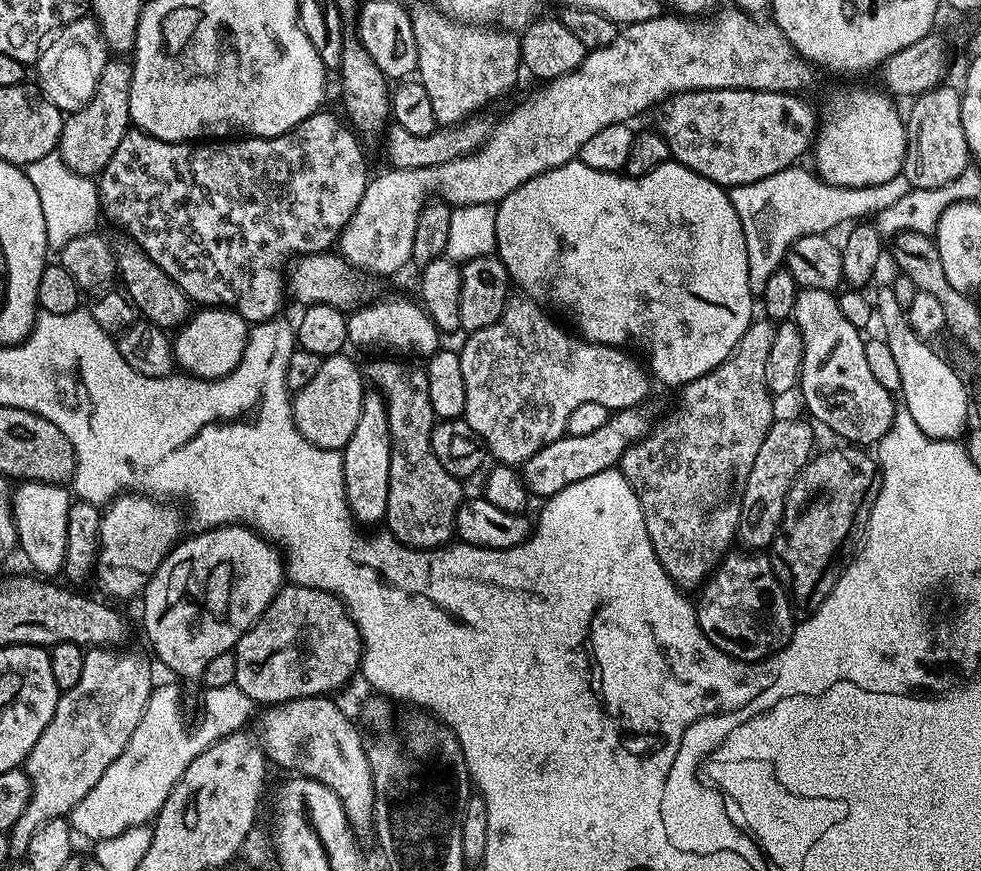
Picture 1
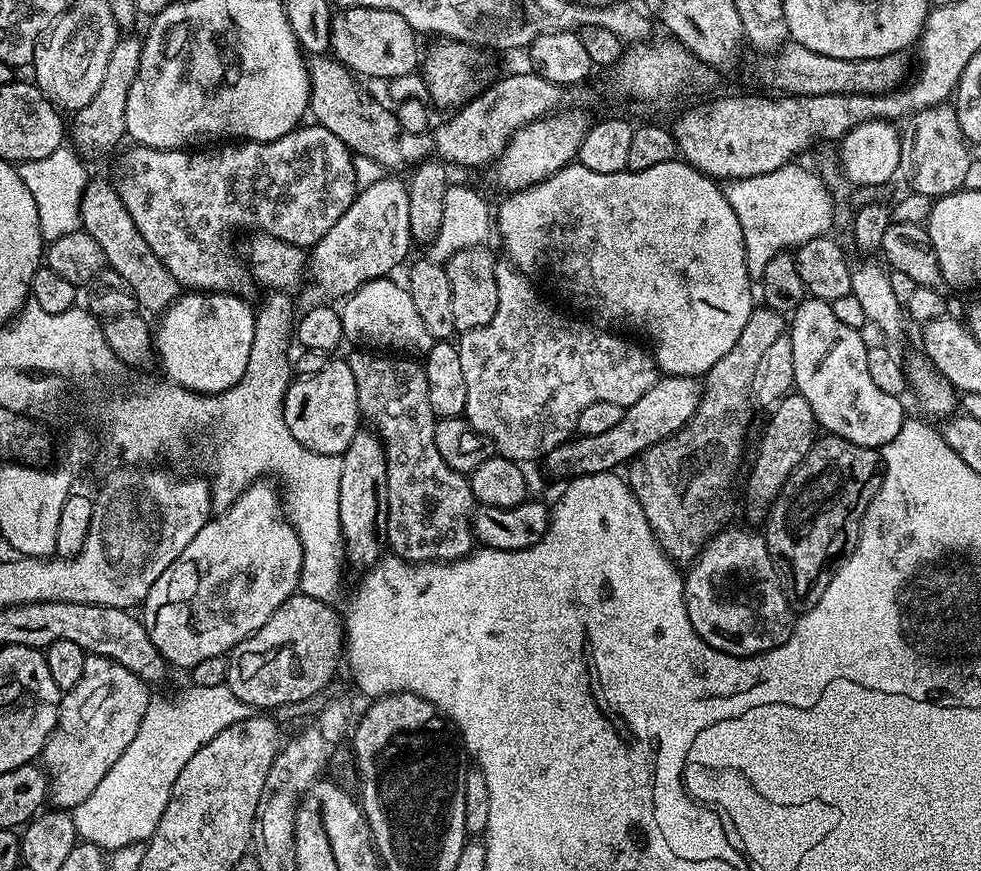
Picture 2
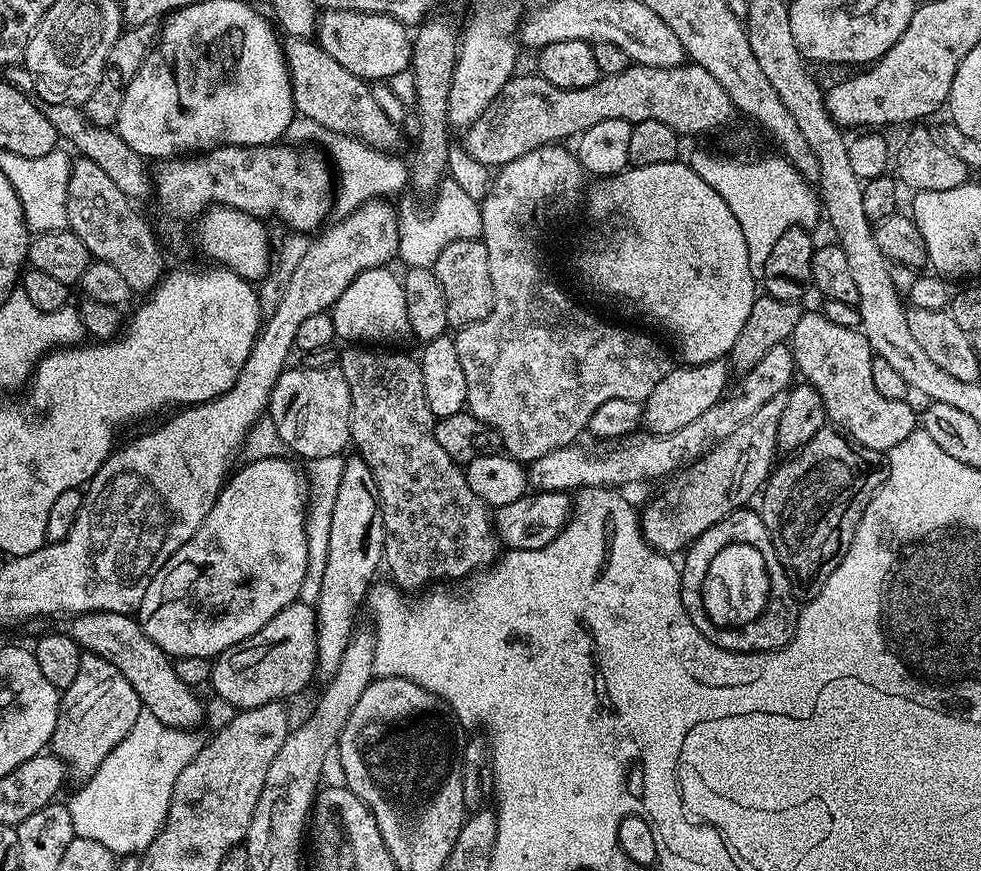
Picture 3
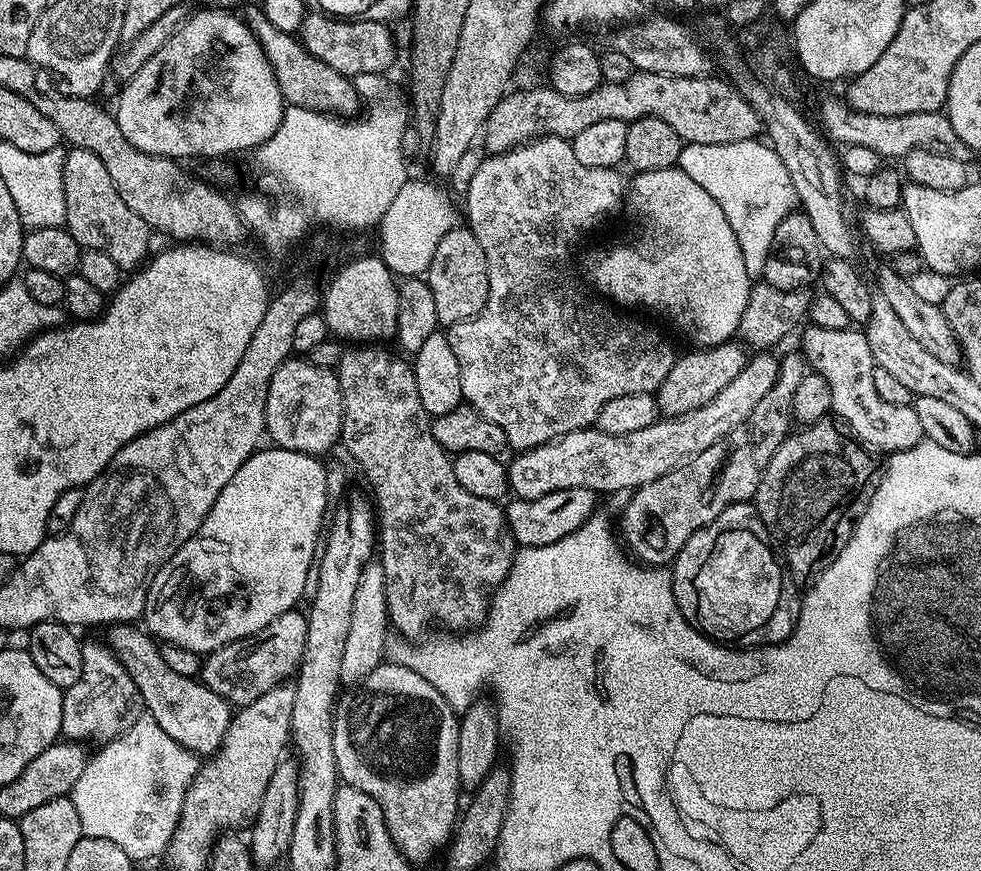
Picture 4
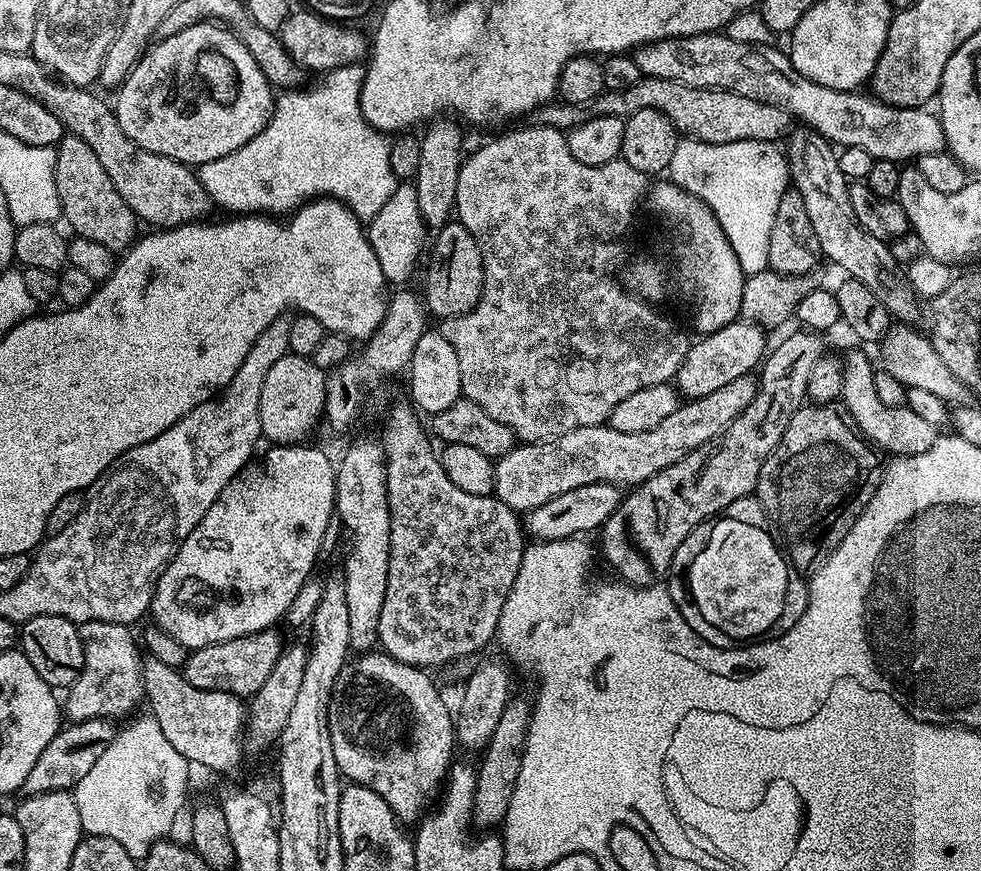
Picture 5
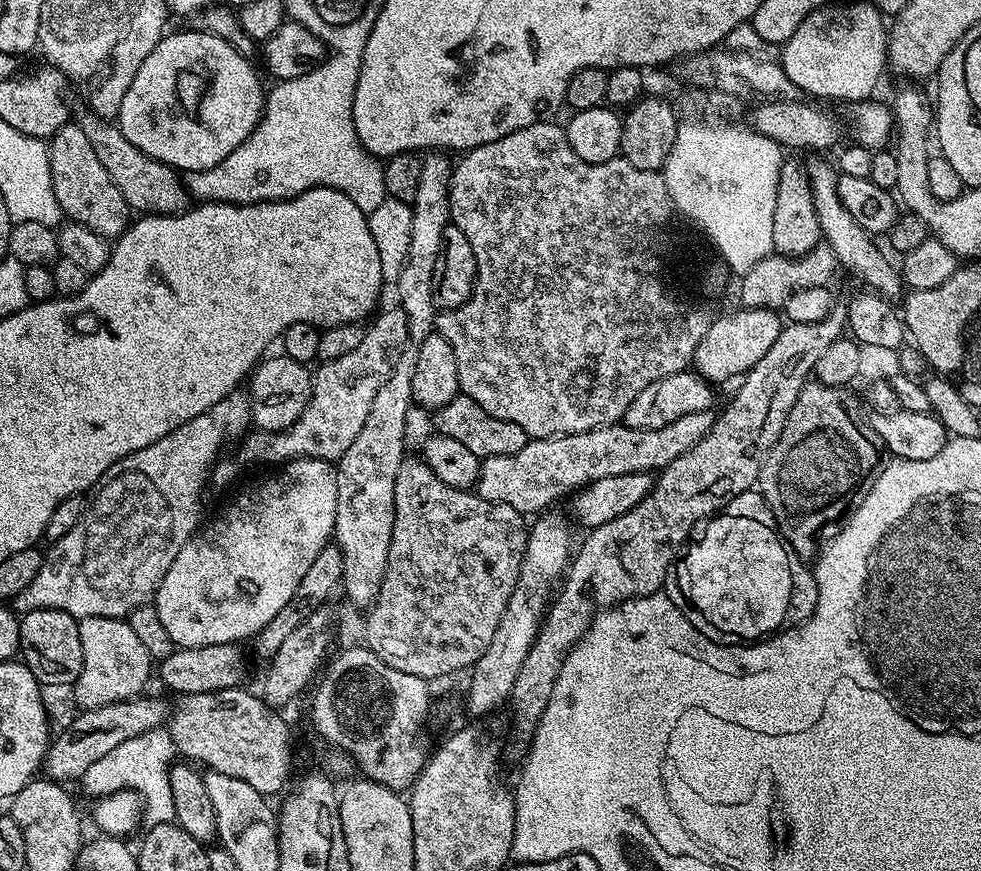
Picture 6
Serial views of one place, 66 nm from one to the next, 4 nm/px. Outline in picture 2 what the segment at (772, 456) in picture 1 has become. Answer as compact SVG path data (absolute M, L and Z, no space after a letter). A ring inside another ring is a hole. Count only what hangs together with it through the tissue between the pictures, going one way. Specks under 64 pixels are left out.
M789 394L771 409L772 417L764 428L760 438L760 446L756 452L756 462L752 473L748 476L748 489L744 492L744 508L752 520L763 521L768 509L775 502L777 494L782 490L786 478L806 458L806 454L815 446L818 439L818 425L814 410L810 410L810 402L799 394Z

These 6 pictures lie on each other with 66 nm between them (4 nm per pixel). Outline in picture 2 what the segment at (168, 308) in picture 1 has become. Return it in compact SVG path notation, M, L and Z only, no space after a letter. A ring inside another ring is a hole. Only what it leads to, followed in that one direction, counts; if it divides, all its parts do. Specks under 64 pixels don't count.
M89 179L78 212L79 227L86 234L90 234L90 238L94 238L98 246L102 246L105 265L111 271L122 274L122 278L126 278L126 286L134 290L137 309L145 313L164 313L181 295L182 285L174 278L174 274L170 274L170 270L166 270L166 266L162 266L158 254L150 250L146 238L138 234L138 226L134 226L134 218L130 218L126 206L122 206L122 198L116 192L115 183L108 181L107 184L104 180Z

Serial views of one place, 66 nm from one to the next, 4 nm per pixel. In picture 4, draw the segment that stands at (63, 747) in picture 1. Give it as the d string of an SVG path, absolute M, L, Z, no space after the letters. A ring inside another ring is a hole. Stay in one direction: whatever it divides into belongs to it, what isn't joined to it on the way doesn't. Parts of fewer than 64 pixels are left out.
M84 642L81 643L80 649L82 650L82 678L64 692L60 730L69 740L107 742L130 730L130 726L134 726L134 722L138 722L138 718L145 715L142 694L138 694L138 686L134 686L134 678L130 678L123 661L107 643Z

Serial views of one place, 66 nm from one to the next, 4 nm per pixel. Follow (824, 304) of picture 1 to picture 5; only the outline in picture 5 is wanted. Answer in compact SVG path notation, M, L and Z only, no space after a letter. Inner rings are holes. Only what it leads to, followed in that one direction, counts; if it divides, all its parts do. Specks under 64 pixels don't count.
M852 352L848 357L846 355L843 357L842 363L844 365L844 381L840 394L843 407L846 409L851 423L877 449L883 450L885 453L887 453L886 451L892 452L893 457L898 457L922 455L926 450L930 450L930 446L934 446L938 429L930 426L930 422L926 422L926 418L914 414L914 410L910 410L906 406L902 408L882 406L882 401L879 400L878 393L874 390L874 365L868 361L866 353Z

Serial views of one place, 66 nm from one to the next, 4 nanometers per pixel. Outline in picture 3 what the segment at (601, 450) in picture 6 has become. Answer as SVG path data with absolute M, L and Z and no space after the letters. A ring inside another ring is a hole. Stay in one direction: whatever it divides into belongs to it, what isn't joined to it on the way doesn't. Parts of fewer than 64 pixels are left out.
M787 343L775 344L752 368L743 373L744 381L740 389L731 396L725 395L706 414L694 418L694 422L687 423L680 430L670 434L632 434L627 438L613 443L605 452L595 452L592 448L583 448L583 443L573 442L564 448L559 448L548 454L542 454L537 460L531 461L526 468L526 484L529 489L538 492L566 492L571 493L572 488L583 490L586 488L619 489L619 484L636 484L639 480L656 480L659 476L671 477L700 459L708 449L719 444L742 422L746 422L770 398L785 395L793 383L795 361L792 359L792 350Z

